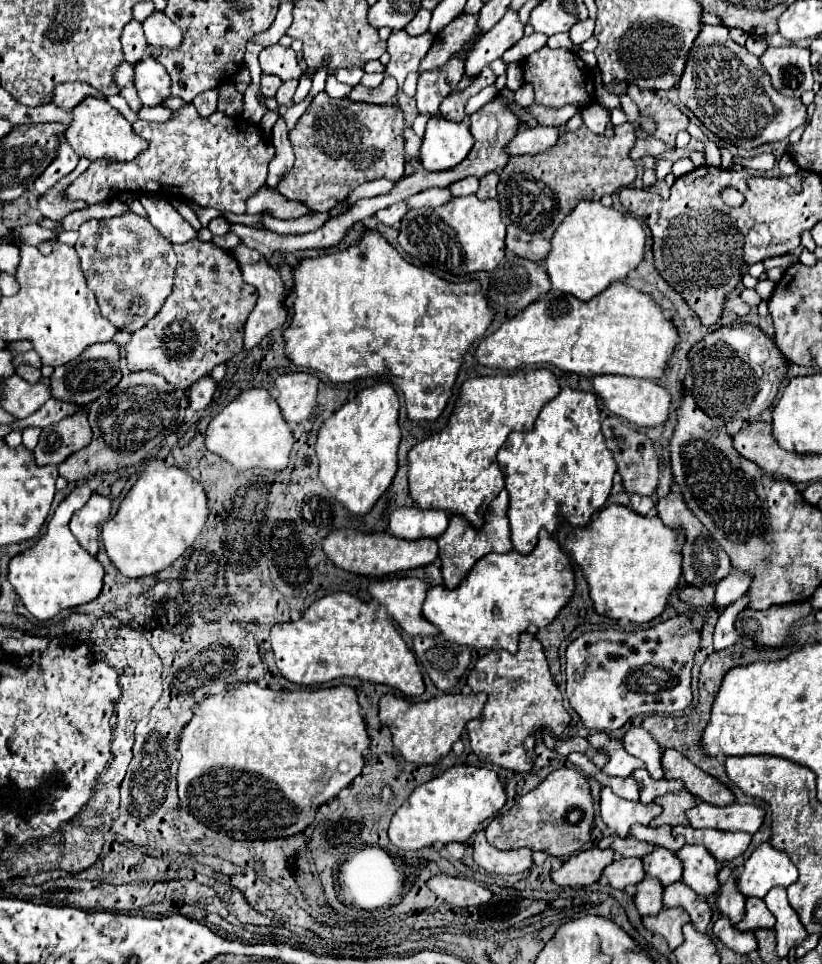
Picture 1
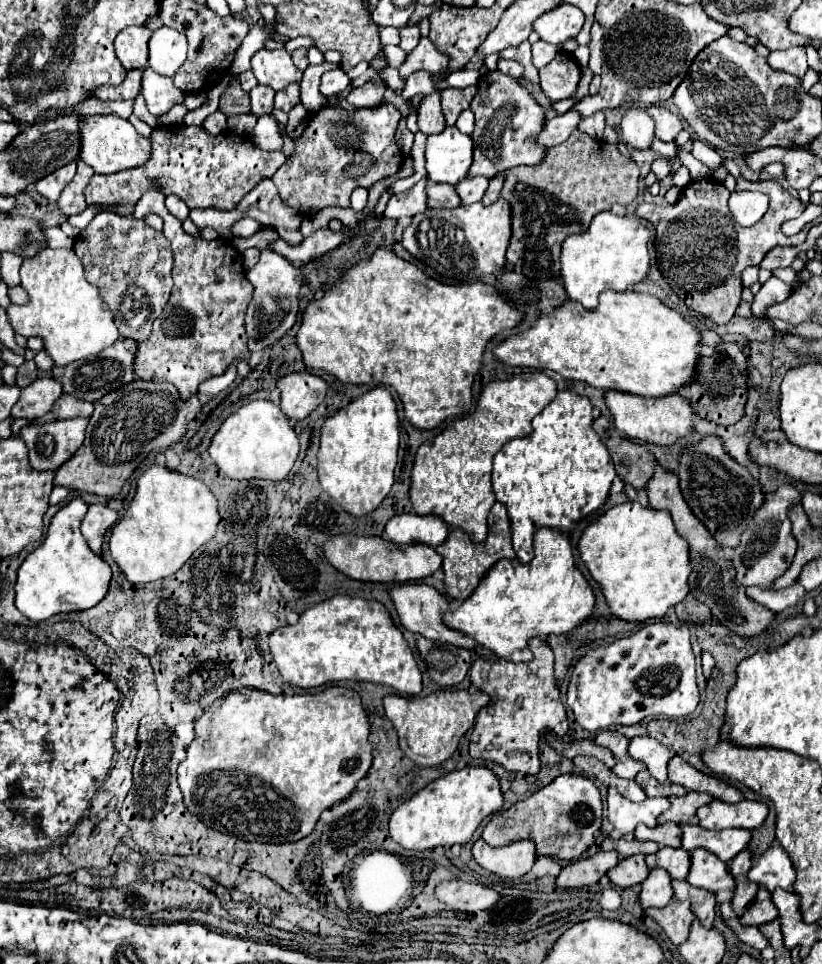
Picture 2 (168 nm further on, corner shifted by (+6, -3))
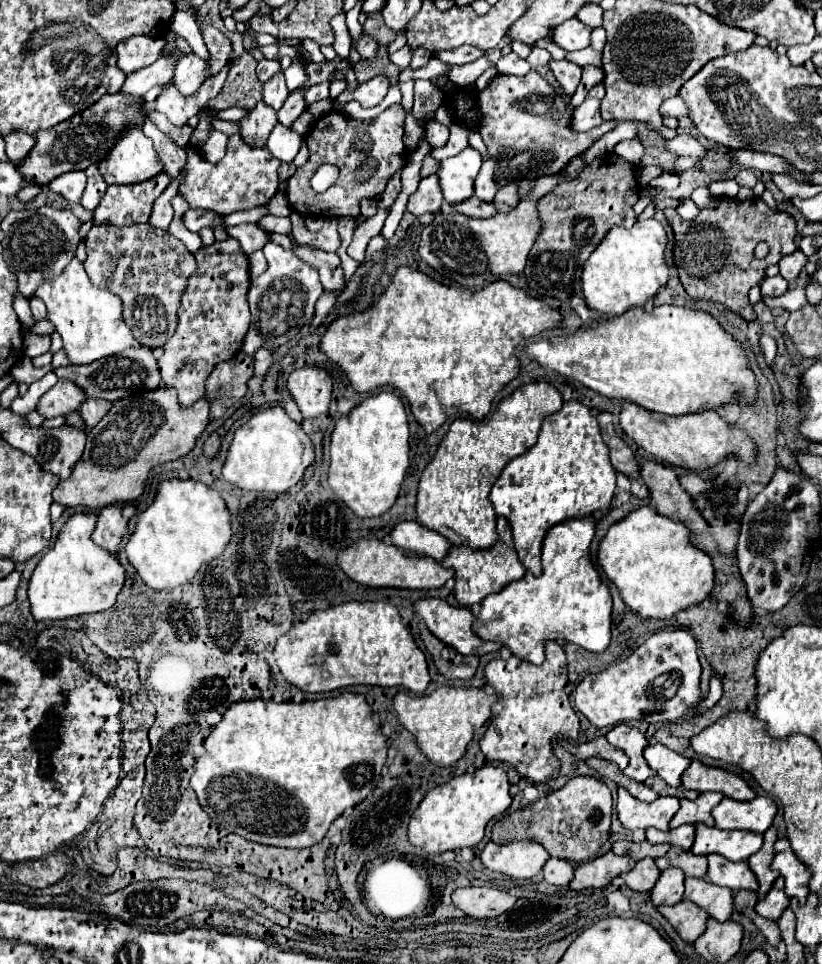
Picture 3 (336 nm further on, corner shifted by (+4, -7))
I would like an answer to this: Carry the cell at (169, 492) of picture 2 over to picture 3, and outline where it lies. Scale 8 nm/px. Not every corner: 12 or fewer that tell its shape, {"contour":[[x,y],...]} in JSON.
{"contour":[[163,480],[125,552],[153,590],[187,584],[231,540],[221,494]]}

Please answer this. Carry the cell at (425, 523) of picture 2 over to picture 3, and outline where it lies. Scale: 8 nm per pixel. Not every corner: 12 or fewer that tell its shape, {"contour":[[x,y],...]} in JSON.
{"contour":[[417,522],[397,524],[397,548],[437,562],[451,546],[447,538]]}

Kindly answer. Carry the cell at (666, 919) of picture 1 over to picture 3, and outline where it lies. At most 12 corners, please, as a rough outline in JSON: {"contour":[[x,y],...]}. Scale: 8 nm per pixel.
{"contour":[[687,900],[659,906],[685,942],[695,942],[709,918]]}

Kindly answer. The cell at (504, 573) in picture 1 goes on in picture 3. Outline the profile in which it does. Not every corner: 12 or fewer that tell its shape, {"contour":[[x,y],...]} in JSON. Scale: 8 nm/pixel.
{"contour":[[597,518],[553,526],[543,574],[483,600],[475,632],[541,664],[549,640],[605,652]]}

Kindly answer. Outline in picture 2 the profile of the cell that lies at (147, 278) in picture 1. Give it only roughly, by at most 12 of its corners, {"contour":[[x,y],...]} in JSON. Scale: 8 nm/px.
{"contour":[[101,212],[73,250],[137,342],[173,286],[163,232]]}

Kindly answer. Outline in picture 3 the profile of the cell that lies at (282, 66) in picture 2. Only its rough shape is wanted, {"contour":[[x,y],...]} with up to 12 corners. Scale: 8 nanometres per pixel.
{"contour":[[283,72],[263,86],[263,102],[279,110],[289,96]]}

